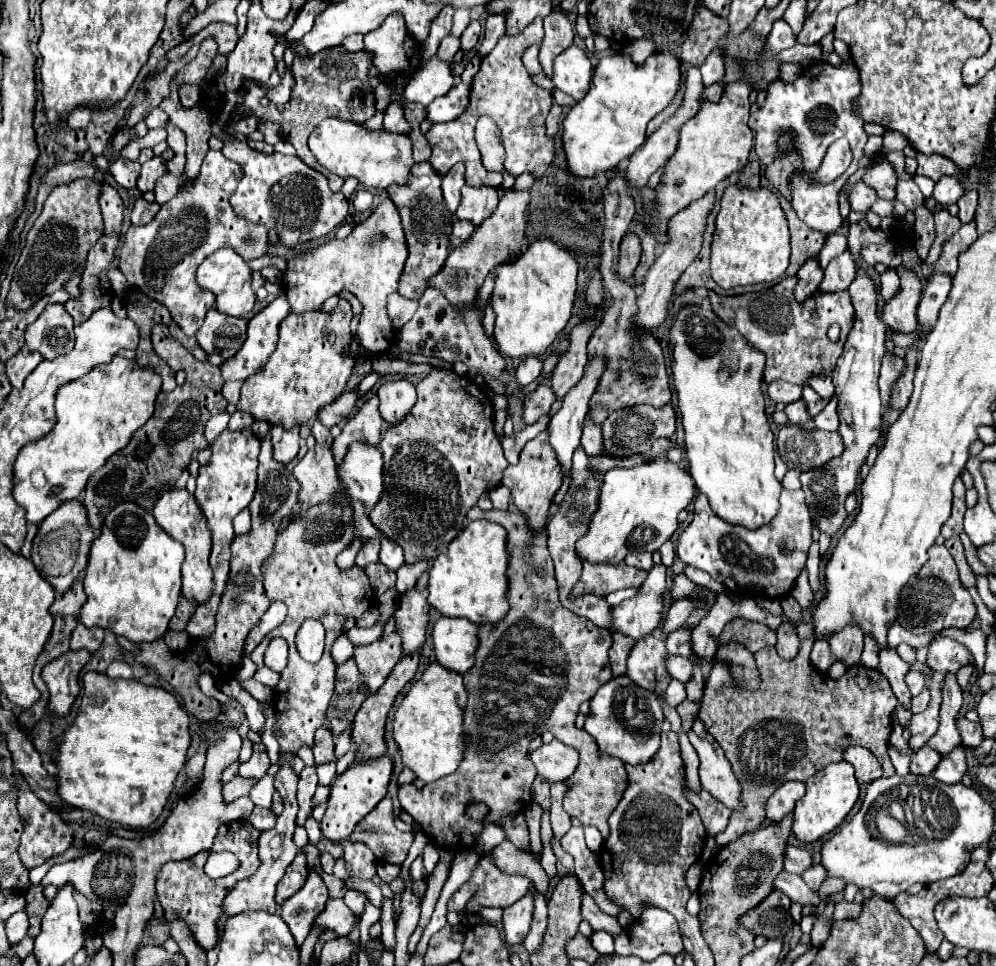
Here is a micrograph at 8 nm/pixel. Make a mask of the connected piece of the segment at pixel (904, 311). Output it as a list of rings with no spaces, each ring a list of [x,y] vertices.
[[[898,267],[898,275],[902,289],[892,301],[884,305],[882,321],[894,333],[912,333],[918,329],[916,303],[920,303],[920,279],[904,267]]]

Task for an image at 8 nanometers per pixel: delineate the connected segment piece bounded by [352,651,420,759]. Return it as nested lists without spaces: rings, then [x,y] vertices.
[[[414,651],[408,657],[402,657],[396,667],[392,669],[392,675],[388,675],[386,683],[380,687],[380,691],[376,695],[368,695],[368,699],[362,703],[360,711],[356,713],[356,719],[352,723],[352,741],[358,747],[358,759],[370,759],[370,757],[380,757],[386,753],[386,739],[384,739],[384,729],[386,729],[386,717],[388,711],[394,703],[394,699],[398,697],[398,693],[406,687],[406,683],[412,681],[412,677],[418,671],[418,663],[420,663],[420,651]]]

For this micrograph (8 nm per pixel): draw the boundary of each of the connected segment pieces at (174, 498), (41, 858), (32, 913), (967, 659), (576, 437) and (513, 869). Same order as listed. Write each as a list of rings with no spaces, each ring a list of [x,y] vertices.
[[[186,489],[168,491],[156,501],[156,505],[152,509],[152,515],[154,515],[156,523],[168,535],[172,535],[172,539],[180,541],[186,549],[186,559],[184,559],[184,565],[182,565],[182,595],[190,603],[196,603],[196,605],[208,603],[208,599],[212,597],[212,583],[214,583],[214,575],[212,575],[210,563],[208,563],[210,549],[212,549],[212,535],[208,531],[206,519],[200,513],[200,507],[198,507],[194,495],[190,495]]]
[[[20,789],[18,809],[20,809],[20,815],[26,819],[26,827],[24,827],[24,833],[20,837],[20,847],[18,847],[20,861],[24,863],[24,867],[32,869],[36,865],[42,865],[50,857],[62,855],[66,849],[72,847],[74,831],[64,823],[64,819],[56,811],[52,811],[46,803],[42,803],[30,789]]]
[[[32,885],[26,893],[26,915],[28,915],[28,921],[30,921],[30,927],[28,927],[28,937],[36,937],[40,933],[40,919],[44,915],[44,911],[52,905],[52,899],[46,899],[44,895],[44,887],[42,885]]]
[[[936,635],[936,639],[930,643],[928,653],[928,667],[940,673],[956,673],[964,665],[976,665],[974,655],[960,643],[952,641],[950,637]]]
[[[588,357],[588,363],[586,363],[586,369],[584,369],[584,375],[580,379],[580,383],[576,383],[562,399],[562,407],[558,409],[558,413],[552,417],[550,425],[548,425],[548,433],[550,433],[550,445],[552,449],[556,451],[562,467],[564,467],[564,473],[570,471],[572,467],[572,453],[576,451],[576,447],[580,445],[580,437],[582,437],[582,427],[584,427],[584,417],[586,413],[590,411],[590,397],[594,395],[596,387],[598,387],[598,381],[602,377],[606,369],[606,359],[604,357]]]
[[[502,841],[492,853],[496,859],[496,867],[500,871],[509,875],[524,875],[524,877],[534,881],[534,887],[540,893],[548,893],[548,881],[550,879],[544,873],[544,869],[540,867],[540,863],[530,853],[516,851],[516,847],[510,841]]]

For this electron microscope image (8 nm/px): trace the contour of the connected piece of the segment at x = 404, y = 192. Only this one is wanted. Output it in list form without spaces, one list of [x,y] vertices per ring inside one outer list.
[[[416,163],[404,185],[392,185],[386,191],[400,213],[404,235],[406,235],[406,245],[408,245],[408,259],[404,265],[404,273],[400,277],[398,293],[406,299],[418,301],[424,289],[428,287],[428,279],[436,275],[436,271],[444,267],[444,259],[448,259],[454,215],[444,205],[442,189],[440,189],[440,175],[432,171],[430,163]]]

